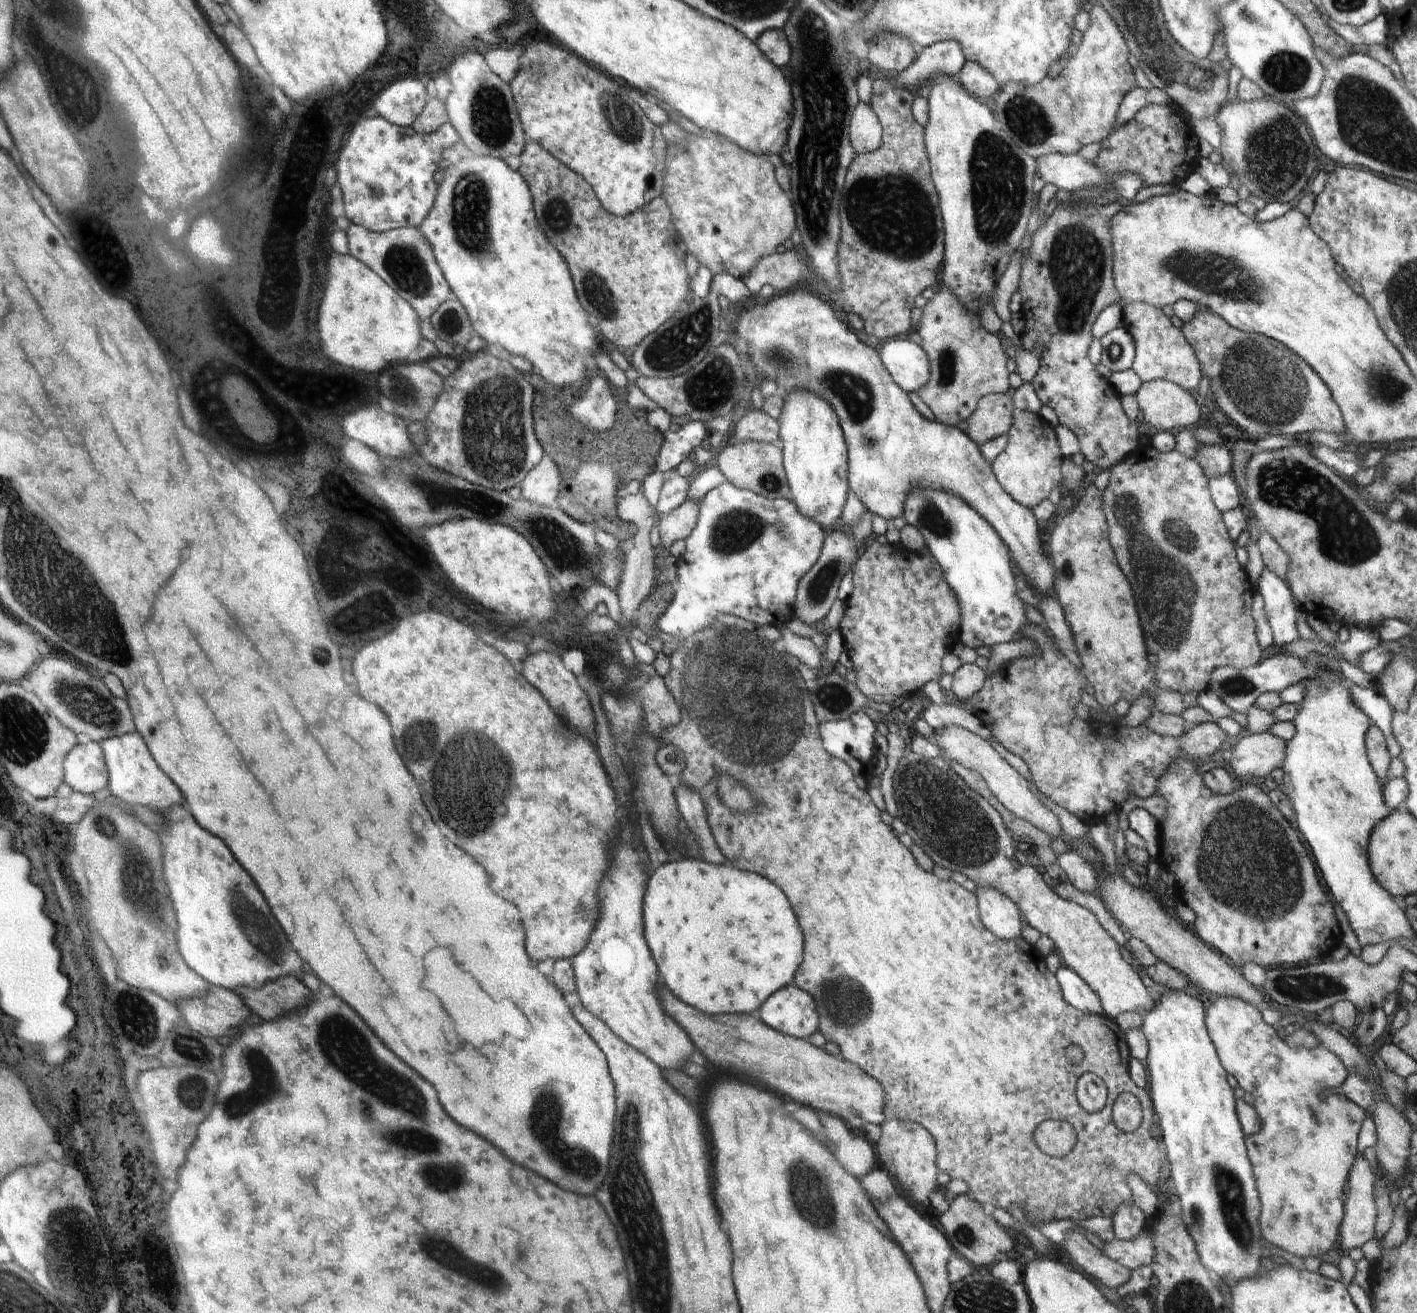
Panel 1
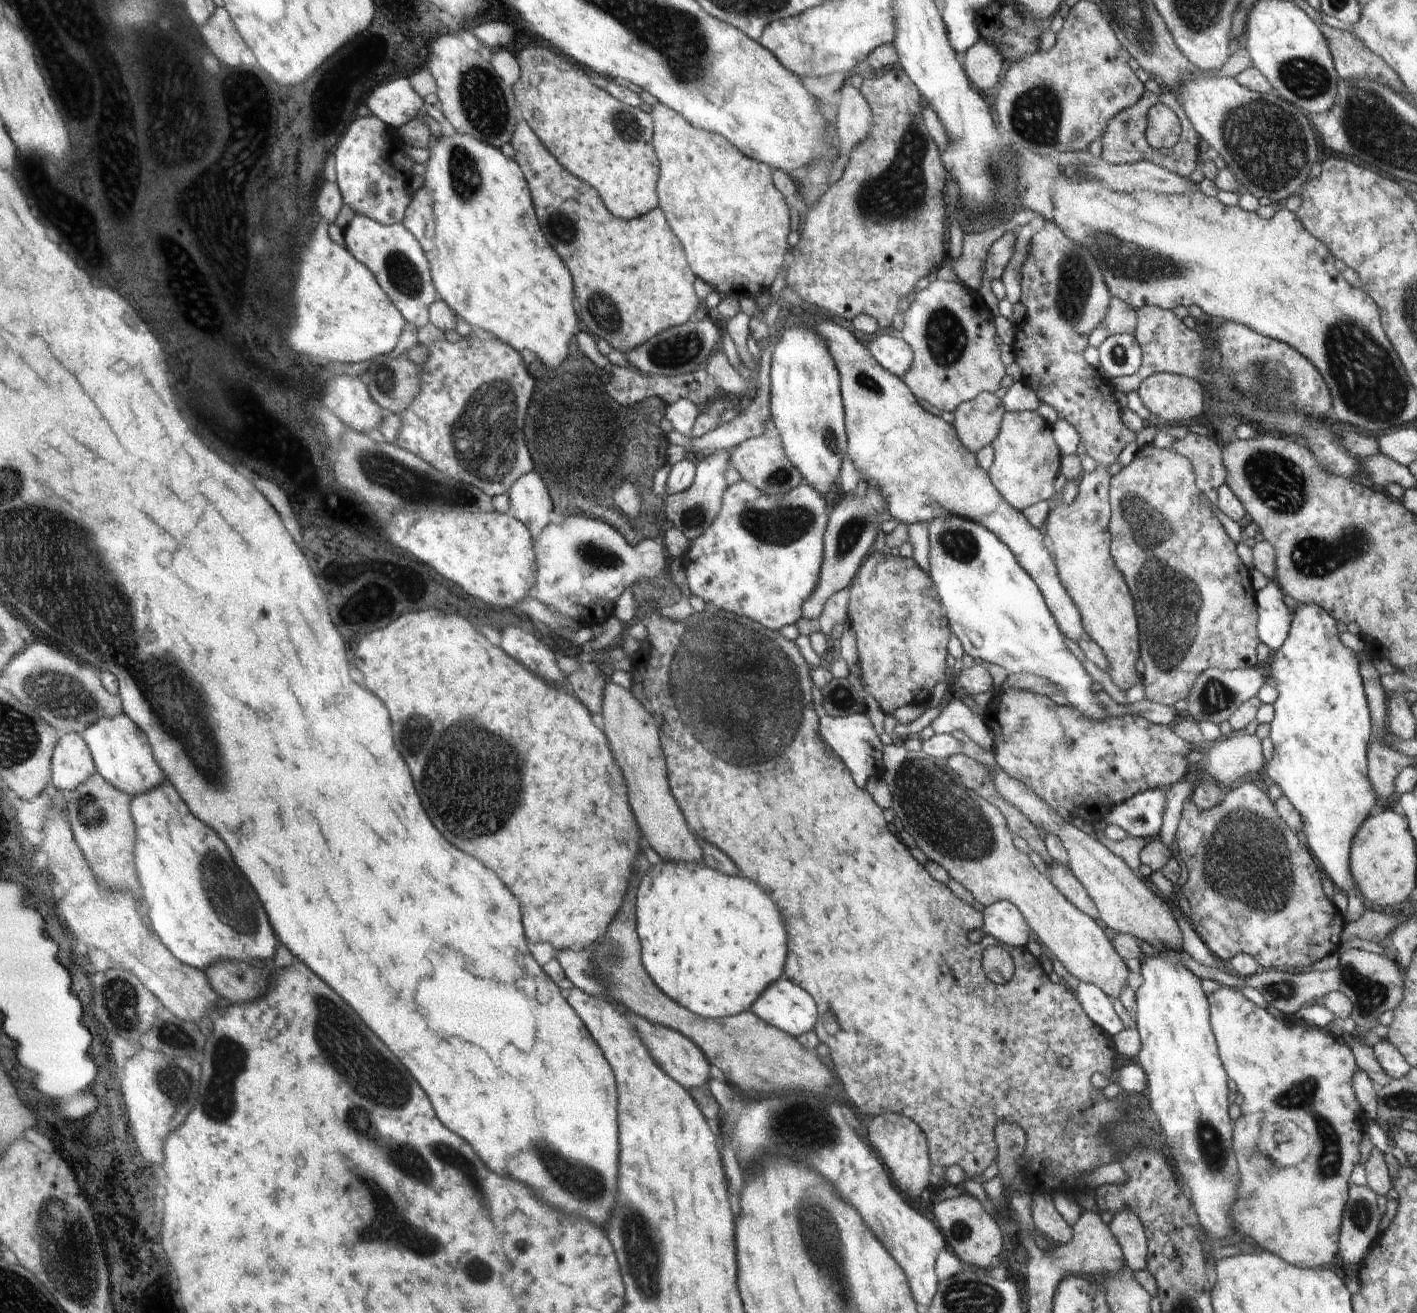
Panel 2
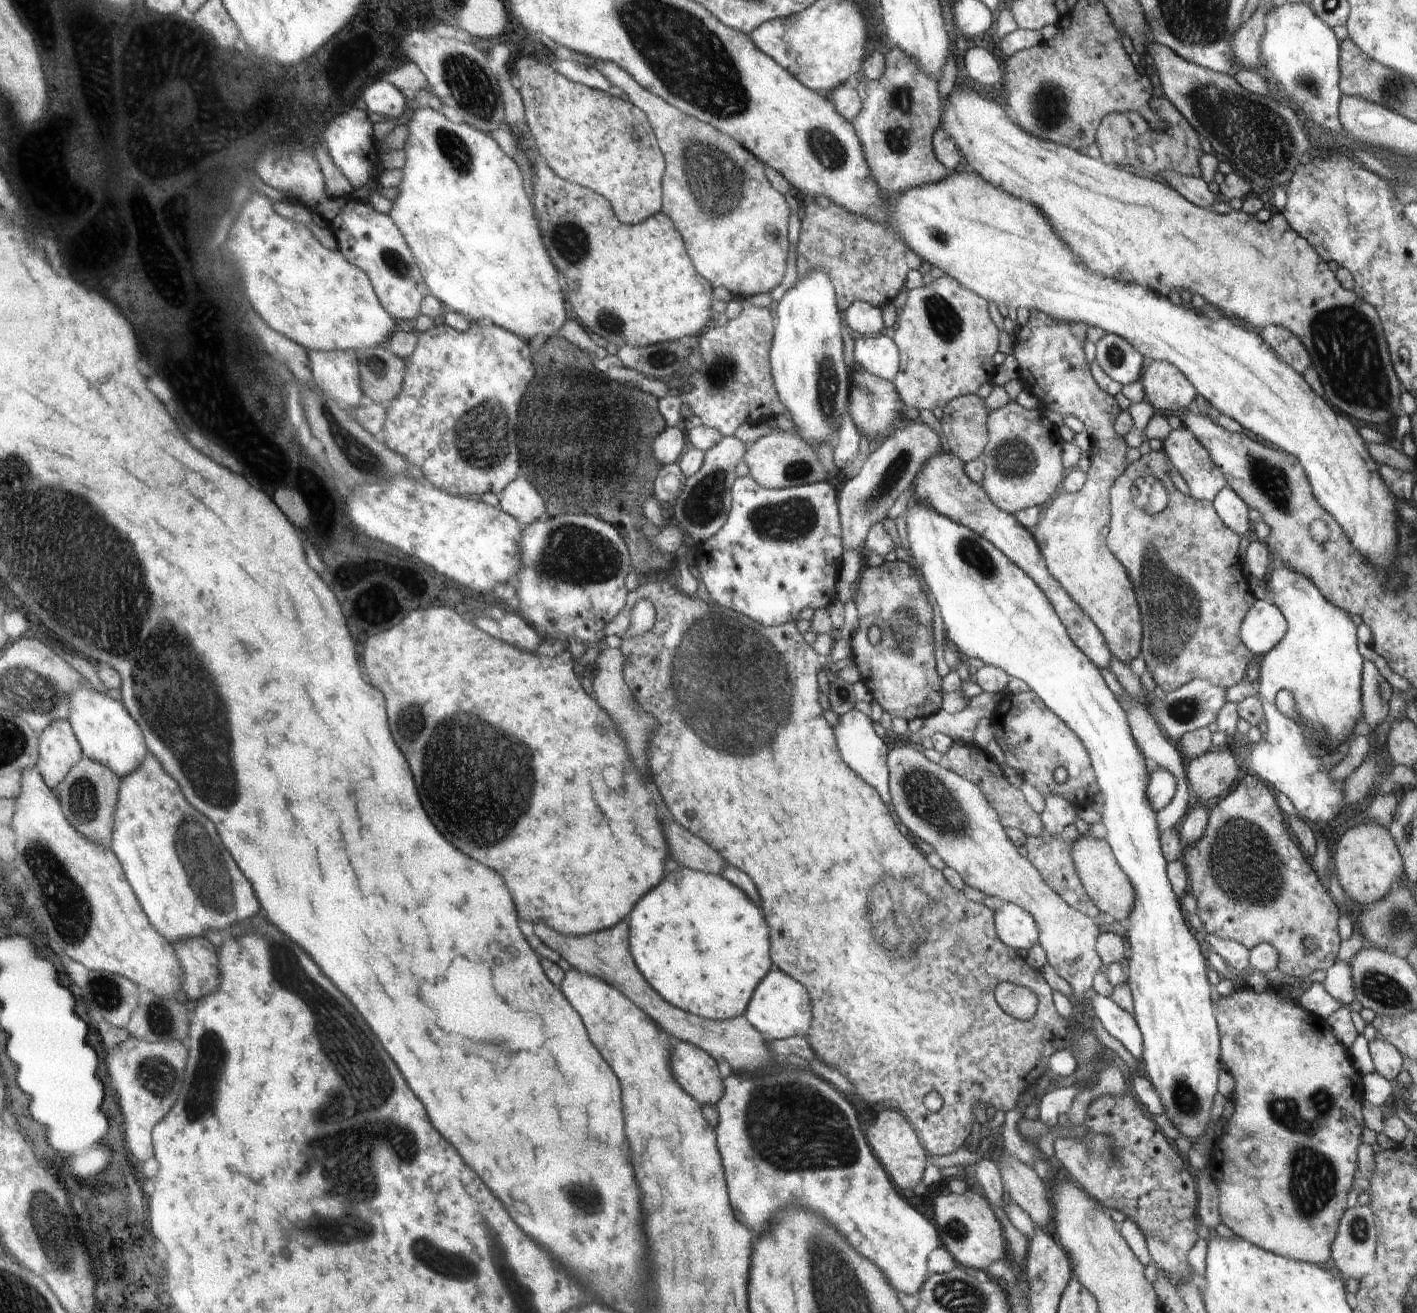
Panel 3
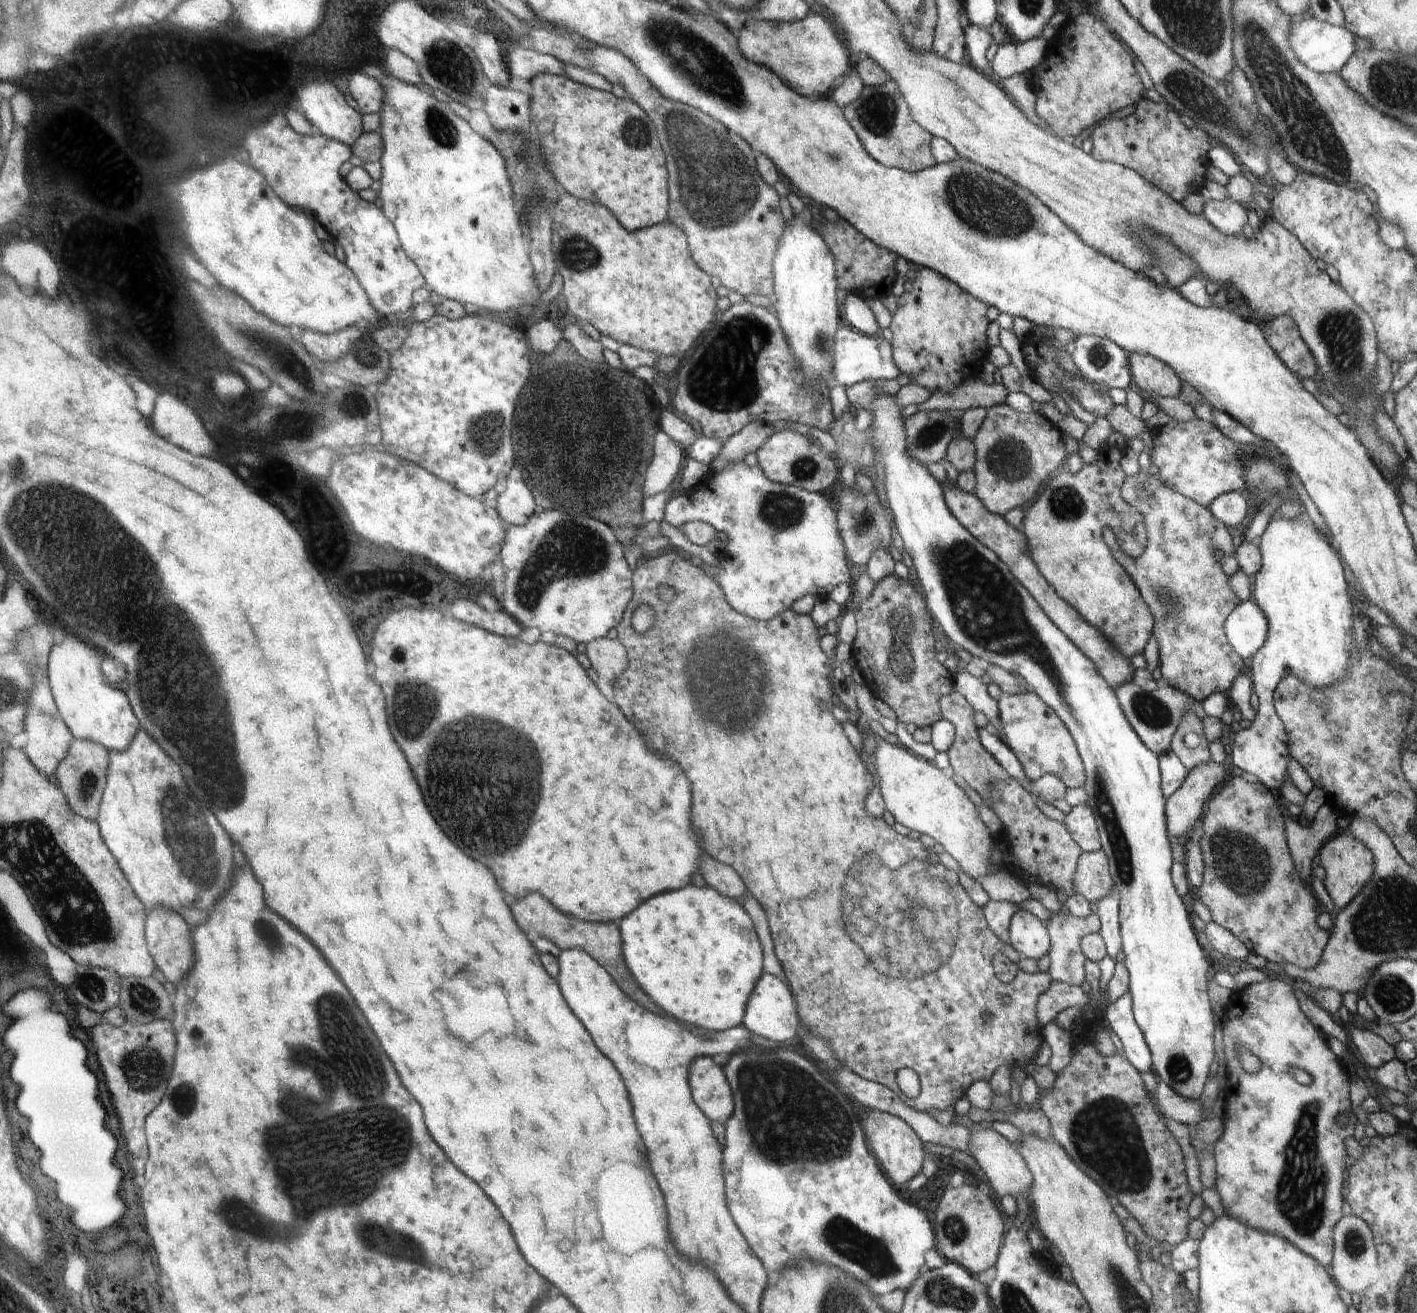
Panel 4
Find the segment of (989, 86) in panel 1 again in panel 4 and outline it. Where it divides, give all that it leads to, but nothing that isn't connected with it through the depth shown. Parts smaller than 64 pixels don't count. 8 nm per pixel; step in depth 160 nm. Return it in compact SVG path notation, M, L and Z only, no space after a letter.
M1036 37L1023 43L1000 45L995 58L990 62L993 75L1002 80L1015 74L1025 74L1045 57L1047 44L1047 40Z

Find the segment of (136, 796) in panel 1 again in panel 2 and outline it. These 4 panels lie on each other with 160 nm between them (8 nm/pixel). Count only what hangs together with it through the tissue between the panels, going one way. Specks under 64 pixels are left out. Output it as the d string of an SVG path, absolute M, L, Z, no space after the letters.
M126 714L114 719L103 719L82 736L93 751L99 773L119 790L124 790L132 797L136 797L140 794L148 794L158 786L162 787L162 782L167 776L154 755L151 739Z

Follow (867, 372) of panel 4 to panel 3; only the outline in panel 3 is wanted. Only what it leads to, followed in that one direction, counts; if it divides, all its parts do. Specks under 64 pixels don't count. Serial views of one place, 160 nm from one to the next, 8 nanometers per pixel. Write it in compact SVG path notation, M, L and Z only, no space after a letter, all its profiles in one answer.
M887 335L854 337L854 366L862 366L876 378L893 382L898 373L901 354L897 344Z

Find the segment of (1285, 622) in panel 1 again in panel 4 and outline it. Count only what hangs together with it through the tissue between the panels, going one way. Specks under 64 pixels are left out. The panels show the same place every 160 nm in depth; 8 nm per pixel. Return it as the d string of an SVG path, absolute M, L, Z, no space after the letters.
M1254 598L1238 603L1224 623L1230 646L1243 658L1250 658L1266 640L1269 622Z

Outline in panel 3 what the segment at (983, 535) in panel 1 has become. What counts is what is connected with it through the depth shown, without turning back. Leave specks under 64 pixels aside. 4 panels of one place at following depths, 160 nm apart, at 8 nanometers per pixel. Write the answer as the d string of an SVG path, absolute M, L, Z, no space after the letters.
M911 500L903 517L912 558L920 566L924 582L940 608L946 638L965 659L976 658L986 665L998 666L1008 676L1028 684L1030 691L1066 723L1086 747L1094 778L1097 778L1098 793L1103 798L1100 823L1106 828L1106 842L1120 870L1134 888L1134 908L1125 925L1127 933L1124 939L1130 961L1127 980L1133 998L1132 1014L1143 1039L1144 1050L1139 1062L1141 1073L1158 1090L1166 1108L1164 1114L1178 1128L1180 1135L1194 1144L1206 1134L1214 1096L1218 1092L1218 1074L1222 1067L1220 1036L1210 999L1211 985L1207 976L1210 964L1202 953L1200 942L1186 924L1179 899L1168 881L1168 862L1160 848L1157 814L1148 802L1150 763L1130 732L1122 704L1106 685L1100 670L1073 642L1049 598L1020 567L981 535L944 514L934 512L924 502Z

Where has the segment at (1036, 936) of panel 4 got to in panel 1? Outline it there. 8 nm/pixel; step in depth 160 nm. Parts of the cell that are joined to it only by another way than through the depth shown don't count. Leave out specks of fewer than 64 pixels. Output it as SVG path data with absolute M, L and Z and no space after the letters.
M992 886L978 888L975 896L980 904L980 918L989 931L1002 940L1017 940L1022 932L1020 908L1006 894Z

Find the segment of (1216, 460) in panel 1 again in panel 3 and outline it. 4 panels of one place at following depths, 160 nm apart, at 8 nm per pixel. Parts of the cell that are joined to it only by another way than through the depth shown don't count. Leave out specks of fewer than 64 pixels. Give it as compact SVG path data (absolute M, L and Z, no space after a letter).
M1182 425L1182 428L1170 430L1170 434L1164 440L1163 451L1168 456L1171 465L1180 473L1188 488L1190 488L1189 494L1192 498L1212 503L1218 492L1228 486L1228 482L1218 466L1212 463L1208 450L1204 448L1194 434L1191 434L1187 427Z

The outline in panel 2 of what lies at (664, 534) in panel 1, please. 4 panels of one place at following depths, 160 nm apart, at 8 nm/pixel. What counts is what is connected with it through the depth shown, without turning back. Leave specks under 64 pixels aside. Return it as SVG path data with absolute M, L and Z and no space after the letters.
M730 449L706 453L705 458L700 460L697 466L696 477L690 488L685 492L670 494L664 498L667 503L663 512L667 520L670 521L672 526L682 531L686 538L691 541L702 536L710 528L710 525L716 522L716 516L718 516L720 508L722 508L724 492L728 488L724 472L730 468L730 454L732 454Z

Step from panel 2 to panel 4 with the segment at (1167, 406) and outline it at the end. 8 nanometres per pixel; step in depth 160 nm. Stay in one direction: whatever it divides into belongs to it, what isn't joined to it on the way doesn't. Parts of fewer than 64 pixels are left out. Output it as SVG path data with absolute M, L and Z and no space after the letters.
M1131 353L1129 367L1137 385L1154 397L1178 397L1182 388L1181 378L1167 363L1151 357Z

